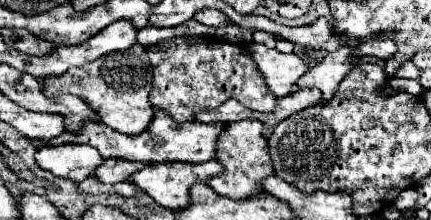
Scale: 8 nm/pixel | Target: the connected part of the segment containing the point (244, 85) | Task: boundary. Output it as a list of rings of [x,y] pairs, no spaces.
[[[175,36],[147,46],[147,54],[153,66],[153,88],[149,102],[165,110],[175,122],[193,120],[199,110],[221,106],[229,98],[239,100],[249,110],[271,112],[275,108],[275,96],[263,86],[263,78],[255,74],[255,62],[243,44],[231,44],[215,38],[187,38]]]

